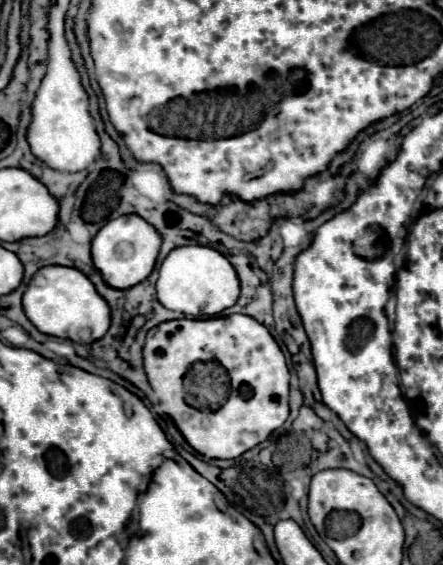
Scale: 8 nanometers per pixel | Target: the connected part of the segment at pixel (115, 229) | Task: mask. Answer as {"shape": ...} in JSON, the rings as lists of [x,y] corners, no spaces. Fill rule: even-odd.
{"shape":[[[123,215],[99,229],[95,239],[91,241],[91,259],[109,287],[127,289],[149,277],[155,267],[159,247],[161,237],[153,225],[143,221],[139,215]]]}

